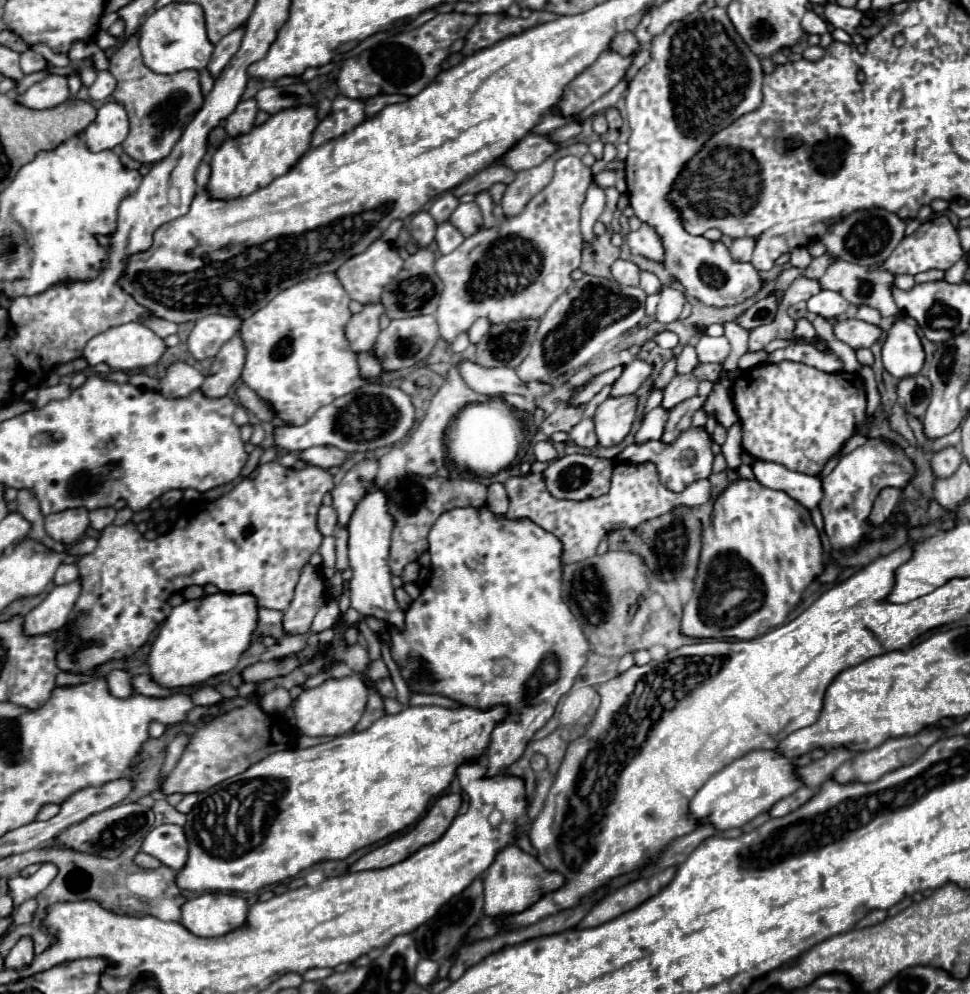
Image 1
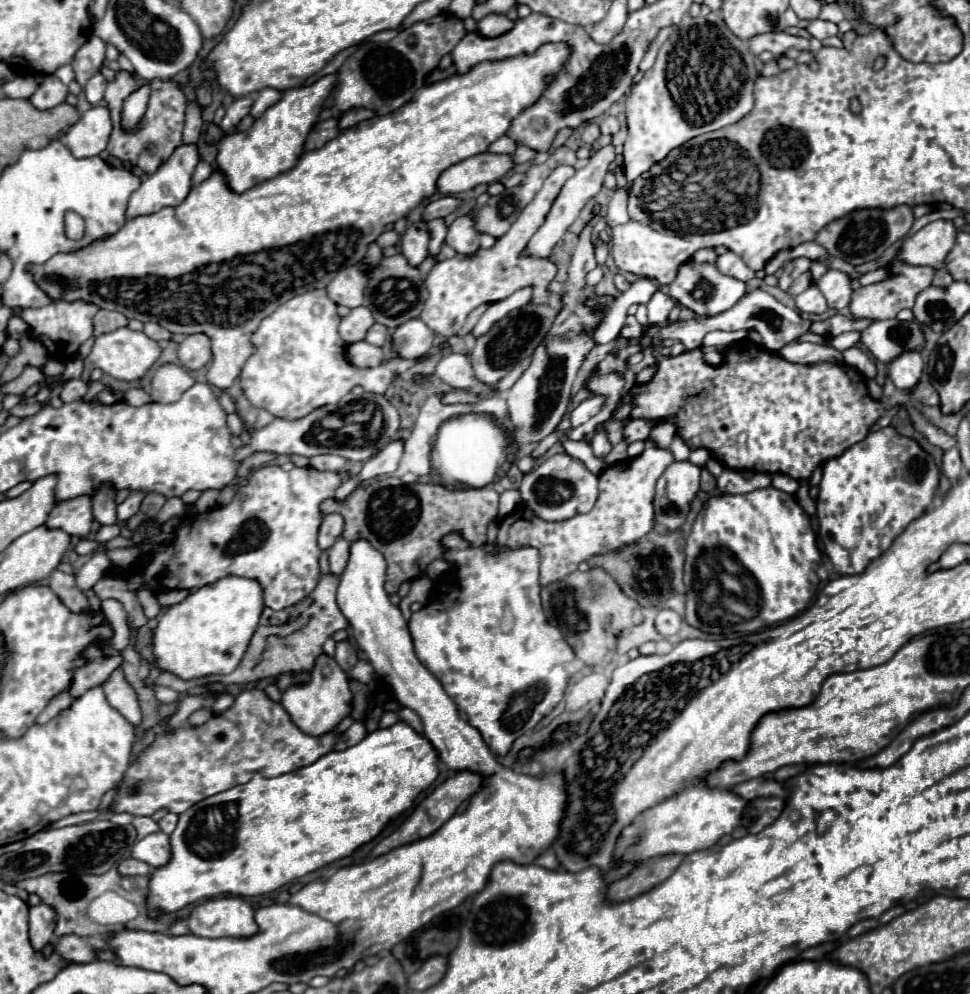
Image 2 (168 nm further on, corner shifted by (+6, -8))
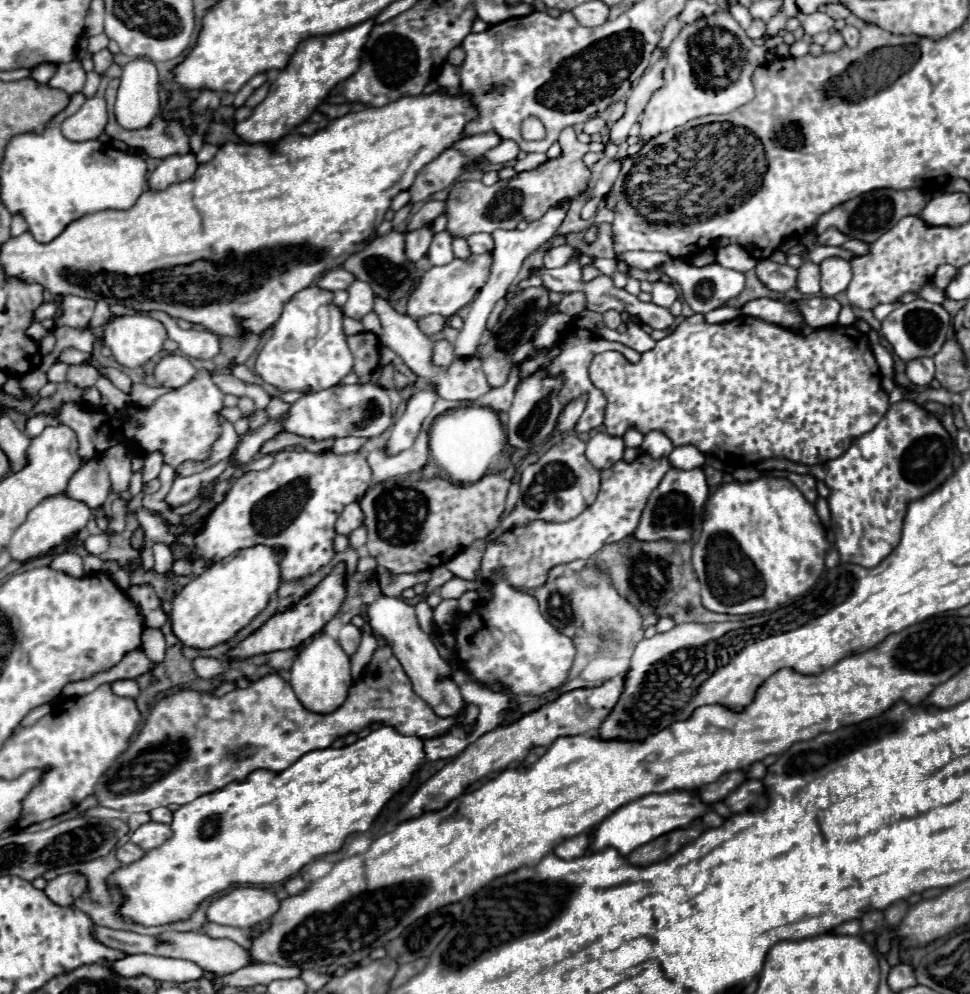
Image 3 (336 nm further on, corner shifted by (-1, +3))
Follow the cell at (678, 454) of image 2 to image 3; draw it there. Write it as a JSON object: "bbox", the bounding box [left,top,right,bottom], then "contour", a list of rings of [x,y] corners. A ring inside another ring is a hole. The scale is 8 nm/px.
{"bbox":[668,446,704,470],"contour":[[[678,446],[672,450],[668,460],[674,468],[682,468],[682,470],[704,466],[704,454],[696,446]]]}

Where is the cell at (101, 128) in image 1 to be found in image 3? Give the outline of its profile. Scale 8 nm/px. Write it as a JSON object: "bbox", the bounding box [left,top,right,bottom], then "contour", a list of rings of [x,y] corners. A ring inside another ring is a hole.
{"bbox":[60,96,108,142],"contour":[[[92,96],[84,102],[84,106],[76,114],[68,116],[60,124],[60,128],[68,140],[84,142],[84,140],[96,140],[104,132],[106,122],[108,122],[108,112],[104,98]]]}

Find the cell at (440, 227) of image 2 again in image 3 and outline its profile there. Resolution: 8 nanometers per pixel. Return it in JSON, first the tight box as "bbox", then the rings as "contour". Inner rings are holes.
{"bbox":[428,230,454,266],"contour":[[[448,230],[436,232],[432,246],[428,250],[428,260],[432,266],[442,266],[454,260],[454,252],[452,252],[452,236]]]}

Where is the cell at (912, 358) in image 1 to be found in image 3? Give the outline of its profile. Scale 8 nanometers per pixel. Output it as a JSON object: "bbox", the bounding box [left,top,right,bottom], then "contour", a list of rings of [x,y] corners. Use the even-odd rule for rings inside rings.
{"bbox":[906,356,934,386],"contour":[[[924,356],[924,358],[916,358],[906,362],[906,376],[914,386],[928,386],[934,378],[934,360]]]}

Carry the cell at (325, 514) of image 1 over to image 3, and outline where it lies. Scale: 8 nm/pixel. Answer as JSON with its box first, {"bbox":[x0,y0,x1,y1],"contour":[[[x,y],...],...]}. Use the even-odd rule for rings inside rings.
{"bbox":[334,502,364,534],"contour":[[[352,502],[338,516],[334,530],[336,530],[336,534],[350,534],[352,530],[356,530],[362,524],[362,520],[364,520],[364,514],[362,514],[358,502]]]}

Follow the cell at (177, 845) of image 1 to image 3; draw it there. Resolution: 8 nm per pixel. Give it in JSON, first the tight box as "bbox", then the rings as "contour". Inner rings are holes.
{"bbox":[132,822,172,850],"contour":[[[148,822],[144,826],[140,826],[134,834],[132,834],[132,842],[136,846],[140,846],[142,850],[152,850],[158,848],[160,844],[164,844],[164,840],[168,840],[172,836],[172,830],[168,824],[160,824],[160,822]]]}

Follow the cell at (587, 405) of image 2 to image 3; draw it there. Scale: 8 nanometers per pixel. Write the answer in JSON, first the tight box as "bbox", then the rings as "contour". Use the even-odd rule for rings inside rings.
{"bbox":[558,396,588,432],"contour":[[[578,396],[576,400],[572,400],[570,404],[564,406],[564,410],[560,414],[560,420],[558,420],[558,430],[560,432],[568,432],[576,426],[578,418],[582,416],[582,412],[586,408],[586,402],[588,402],[588,396]]]}

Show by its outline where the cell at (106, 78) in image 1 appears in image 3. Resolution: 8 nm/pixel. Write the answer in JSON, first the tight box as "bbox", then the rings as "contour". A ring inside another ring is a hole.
{"bbox":[92,50,114,74],"contour":[[[100,50],[100,52],[96,52],[96,54],[92,56],[92,60],[94,60],[94,72],[98,72],[98,74],[104,74],[104,72],[110,68],[110,64],[114,62],[110,50]]]}

